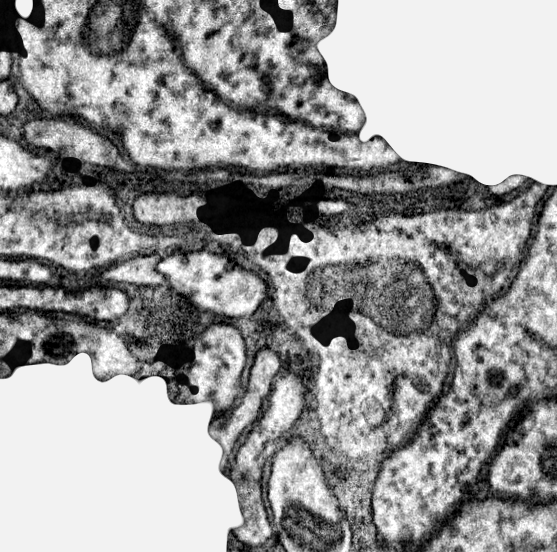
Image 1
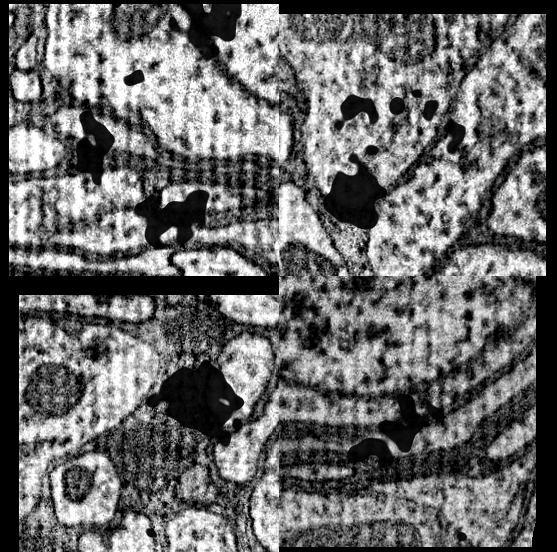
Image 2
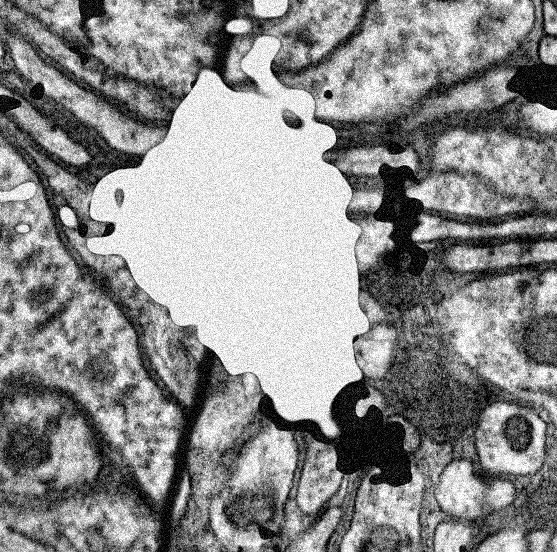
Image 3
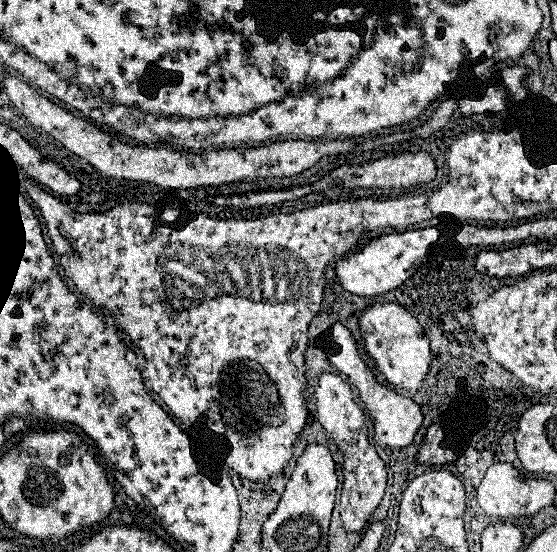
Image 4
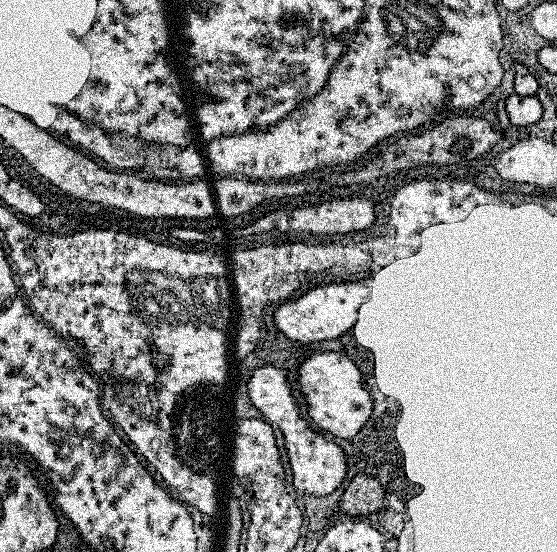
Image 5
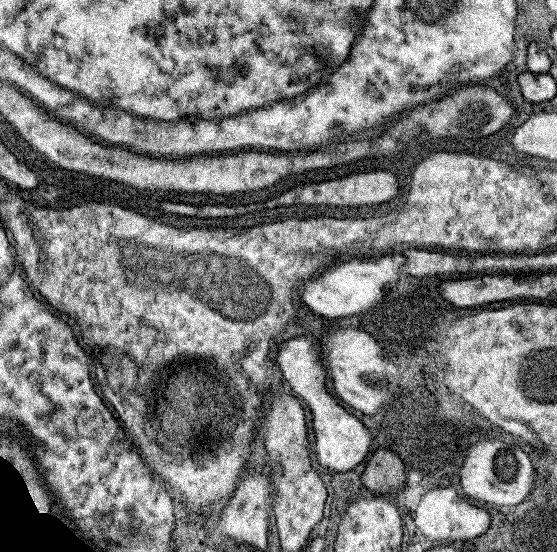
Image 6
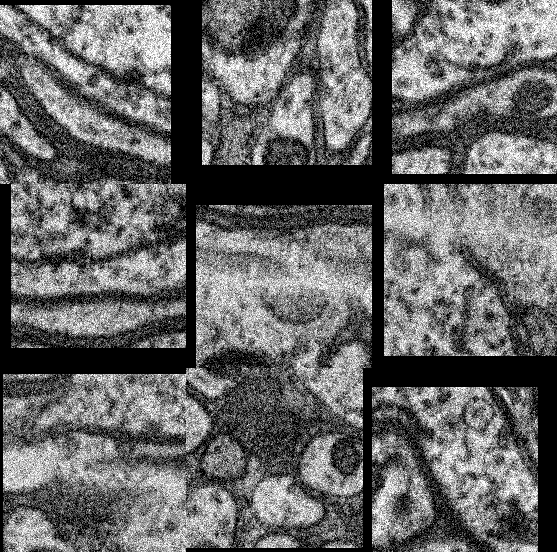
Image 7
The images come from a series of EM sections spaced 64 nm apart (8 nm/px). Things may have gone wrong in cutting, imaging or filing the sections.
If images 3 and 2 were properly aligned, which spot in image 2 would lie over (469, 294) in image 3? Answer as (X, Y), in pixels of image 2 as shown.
(125, 344)

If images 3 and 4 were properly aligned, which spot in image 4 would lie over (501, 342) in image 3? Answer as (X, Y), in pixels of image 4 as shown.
(532, 344)

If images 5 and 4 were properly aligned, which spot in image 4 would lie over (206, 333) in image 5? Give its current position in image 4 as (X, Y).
(237, 301)

